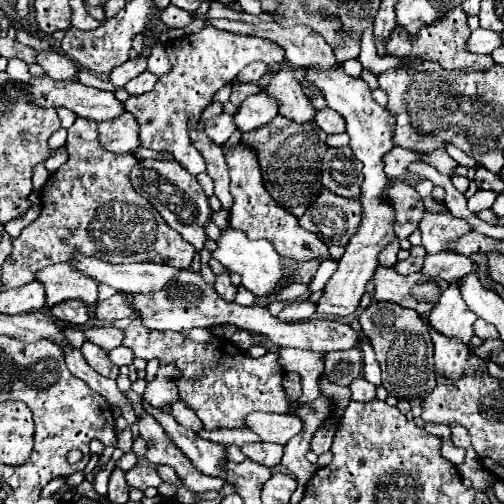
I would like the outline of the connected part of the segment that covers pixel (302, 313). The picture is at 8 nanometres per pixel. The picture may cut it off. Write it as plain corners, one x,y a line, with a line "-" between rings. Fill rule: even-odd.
303,301
303,303
293,303
287,309
283,309
279,319
285,321
285,323
297,323
297,321
311,319
313,313
315,313
315,303
313,301

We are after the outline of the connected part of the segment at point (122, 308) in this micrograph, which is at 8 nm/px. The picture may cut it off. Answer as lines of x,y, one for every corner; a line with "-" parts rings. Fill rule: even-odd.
115,293
113,297
109,297
105,301
97,301
95,309
93,309
93,319
101,325
111,325
117,319
133,317
133,311
127,305
127,301
129,301
129,297
123,293

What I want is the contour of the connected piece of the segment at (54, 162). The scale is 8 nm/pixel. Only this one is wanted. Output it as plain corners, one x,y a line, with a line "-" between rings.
61,147
61,149
57,149
57,151
51,151
49,159
45,161
45,167
49,169
49,173
55,173
65,161
67,161
67,149

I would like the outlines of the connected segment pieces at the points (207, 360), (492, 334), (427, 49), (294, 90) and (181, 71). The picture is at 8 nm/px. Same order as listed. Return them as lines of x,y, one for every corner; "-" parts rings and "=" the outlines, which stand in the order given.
133,319
125,329
123,345
127,345
135,357
153,359
159,357
161,365
175,365
183,373
177,381
179,397
195,415
203,421
205,429
235,429
245,427
245,415
253,411
287,413
287,395
283,391
283,367
277,363
277,353
267,351
259,359
251,359
241,353
229,341
215,337
209,329
191,329
185,333
151,331
141,319
=
478,318
475,321
473,331
475,331
475,335
477,335
477,337
481,337
481,339
499,339
497,329
495,329
493,325
489,325
489,323
485,322
481,318
=
455,7
453,11
449,11
441,21
437,21
435,25
429,27
421,27
421,31
411,37
407,35
401,27
393,29
393,35
387,41
387,55
399,55
399,57
413,57
411,61
407,61
407,65
419,65
423,61
437,61
441,67
445,69
467,69
473,67
477,71
481,69
489,69
495,65
495,61
491,59
491,55
473,55
465,49
467,37
469,37
469,27
467,27
467,15
461,7
=
283,61
279,65
277,75
271,79
269,87
265,89
271,97
279,99
279,113
293,123
313,123
315,107
309,103
309,97
303,93
301,83
297,81
293,67
289,61
=
205,27
199,33
191,35
191,49
179,47
177,43
169,43
165,47
169,61
173,65
171,73
159,77
153,91
129,97
125,101
125,109
133,113
139,123
139,141
141,147
155,149
155,151
169,151
173,153
175,161
185,167
193,177
205,171
205,161
201,159
199,151
195,151
189,133
187,133
187,119
191,115
199,115
209,103
211,97
225,85
231,85
237,73
253,61
263,61
267,65
281,63
283,51
275,43
259,37
235,35
227,31
219,31
213,27

